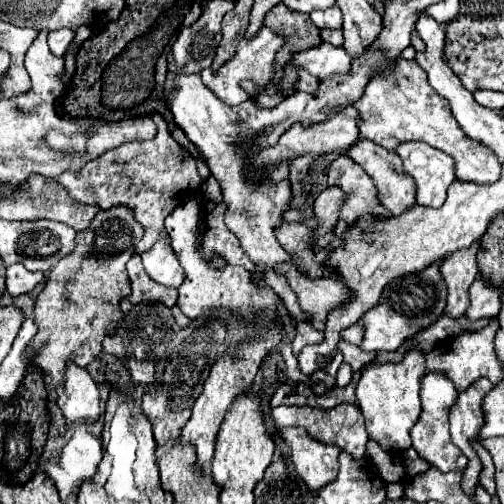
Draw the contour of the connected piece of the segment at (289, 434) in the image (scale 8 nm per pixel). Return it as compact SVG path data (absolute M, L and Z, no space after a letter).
M281 428L281 438L291 450L291 462L307 488L319 490L337 476L337 446L325 446L313 440L305 428Z

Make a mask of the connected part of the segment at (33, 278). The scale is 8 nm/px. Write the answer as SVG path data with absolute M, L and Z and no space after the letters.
M13 264L7 268L7 292L19 296L31 292L37 284L43 282L43 272L29 272L23 264Z

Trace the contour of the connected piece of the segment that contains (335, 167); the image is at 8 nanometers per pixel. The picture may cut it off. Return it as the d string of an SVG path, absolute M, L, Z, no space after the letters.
M341 154L339 158L335 158L335 162L331 162L327 172L327 186L341 188L345 192L345 200L339 212L339 218L345 224L353 224L361 214L387 214L387 210L375 196L371 178L361 170L361 166L353 164L347 154Z

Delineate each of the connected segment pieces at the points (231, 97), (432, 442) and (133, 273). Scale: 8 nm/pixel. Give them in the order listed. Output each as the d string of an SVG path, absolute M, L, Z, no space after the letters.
M261 28L257 38L245 42L241 40L237 46L237 54L233 60L229 60L225 66L221 66L219 72L213 73L211 68L206 68L200 72L201 79L205 86L215 92L225 104L241 104L249 100L249 96L239 88L241 80L253 80L257 86L265 86L275 72L275 54L281 50L281 44L285 44L285 38L273 32L271 28Z
M429 372L423 382L421 382L421 402L423 402L423 412L417 420L417 424L411 430L413 438L413 448L421 458L425 458L431 466L439 468L441 472L451 472L451 470L463 470L467 466L467 456L453 444L449 436L449 408L457 400L457 388L445 376L443 372Z
M139 256L127 262L127 274L131 280L131 294L119 302L121 312L129 312L141 300L161 300L169 308L177 302L177 288L165 288L151 280L149 274L143 270Z

